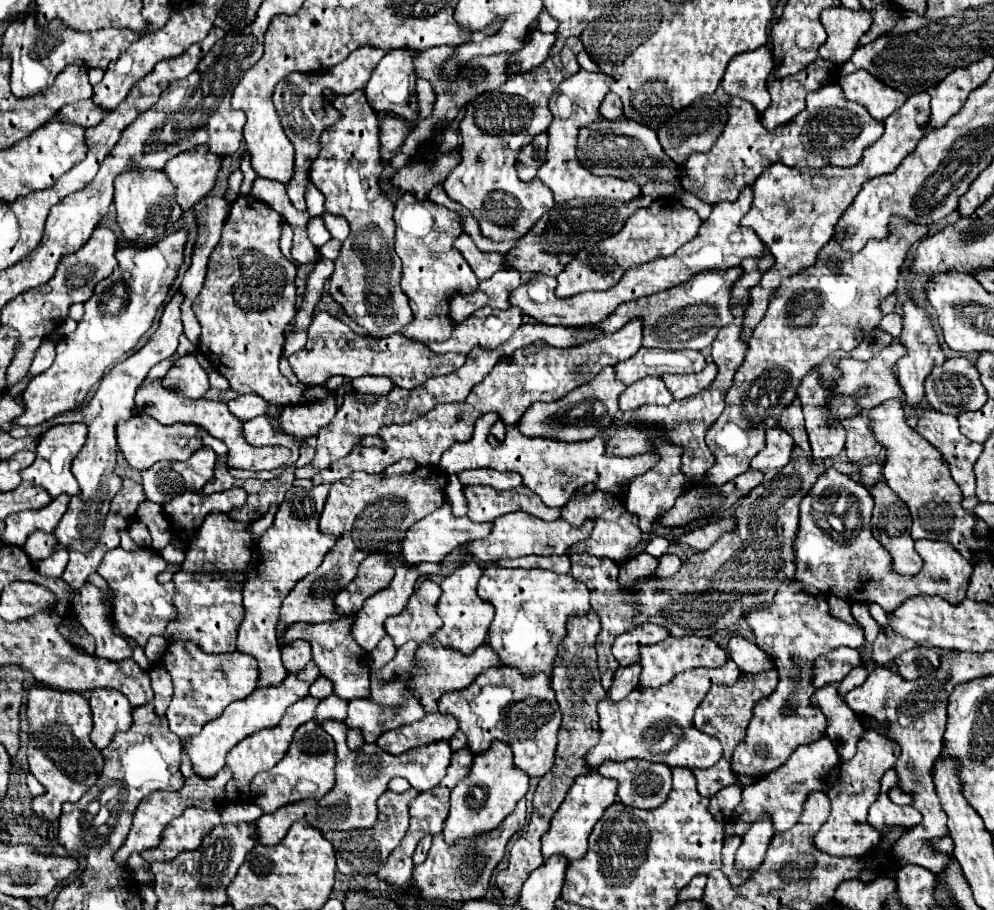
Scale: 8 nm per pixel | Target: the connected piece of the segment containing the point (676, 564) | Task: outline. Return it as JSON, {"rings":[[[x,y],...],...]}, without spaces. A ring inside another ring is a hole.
{"rings":[[[663,555],[659,559],[659,567],[657,567],[657,575],[659,577],[671,577],[675,571],[679,571],[681,561],[677,555]]]}

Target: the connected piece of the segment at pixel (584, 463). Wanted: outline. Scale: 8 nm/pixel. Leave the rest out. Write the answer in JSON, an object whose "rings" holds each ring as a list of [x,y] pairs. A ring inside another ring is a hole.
{"rings":[[[481,419],[475,425],[473,439],[469,443],[455,443],[441,457],[439,467],[445,473],[461,473],[463,469],[495,469],[495,471],[515,471],[521,473],[525,487],[541,497],[541,501],[549,507],[563,507],[563,503],[575,495],[575,491],[587,483],[595,483],[599,491],[607,493],[625,493],[629,481],[635,475],[649,471],[659,457],[655,453],[645,453],[637,457],[615,457],[605,453],[605,441],[601,435],[589,441],[565,443],[565,441],[549,441],[523,435],[515,425],[507,427],[507,437],[499,447],[487,443],[481,431]]]}

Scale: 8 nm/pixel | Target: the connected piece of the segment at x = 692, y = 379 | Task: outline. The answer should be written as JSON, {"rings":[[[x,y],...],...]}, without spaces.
{"rings":[[[707,363],[707,367],[701,373],[695,373],[695,375],[663,375],[661,379],[665,381],[671,395],[677,401],[681,401],[681,399],[687,399],[687,397],[697,395],[699,391],[707,389],[709,383],[715,379],[715,375],[717,375],[715,363]]]}

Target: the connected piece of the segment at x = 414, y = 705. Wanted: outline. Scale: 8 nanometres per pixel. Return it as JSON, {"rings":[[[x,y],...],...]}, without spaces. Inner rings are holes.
{"rings":[[[407,643],[407,645],[399,647],[393,661],[389,661],[383,669],[371,671],[371,699],[355,699],[355,701],[349,703],[345,725],[349,729],[359,729],[367,743],[375,743],[377,737],[383,731],[389,731],[389,729],[419,721],[423,717],[423,713],[425,713],[423,705],[411,695],[411,691],[405,685],[407,679],[409,679],[409,671],[415,667],[415,661],[413,661],[415,657],[413,655],[415,655],[417,647],[419,645],[415,645],[415,643]],[[395,671],[399,671],[399,679],[397,681],[393,681],[393,673]]]}

